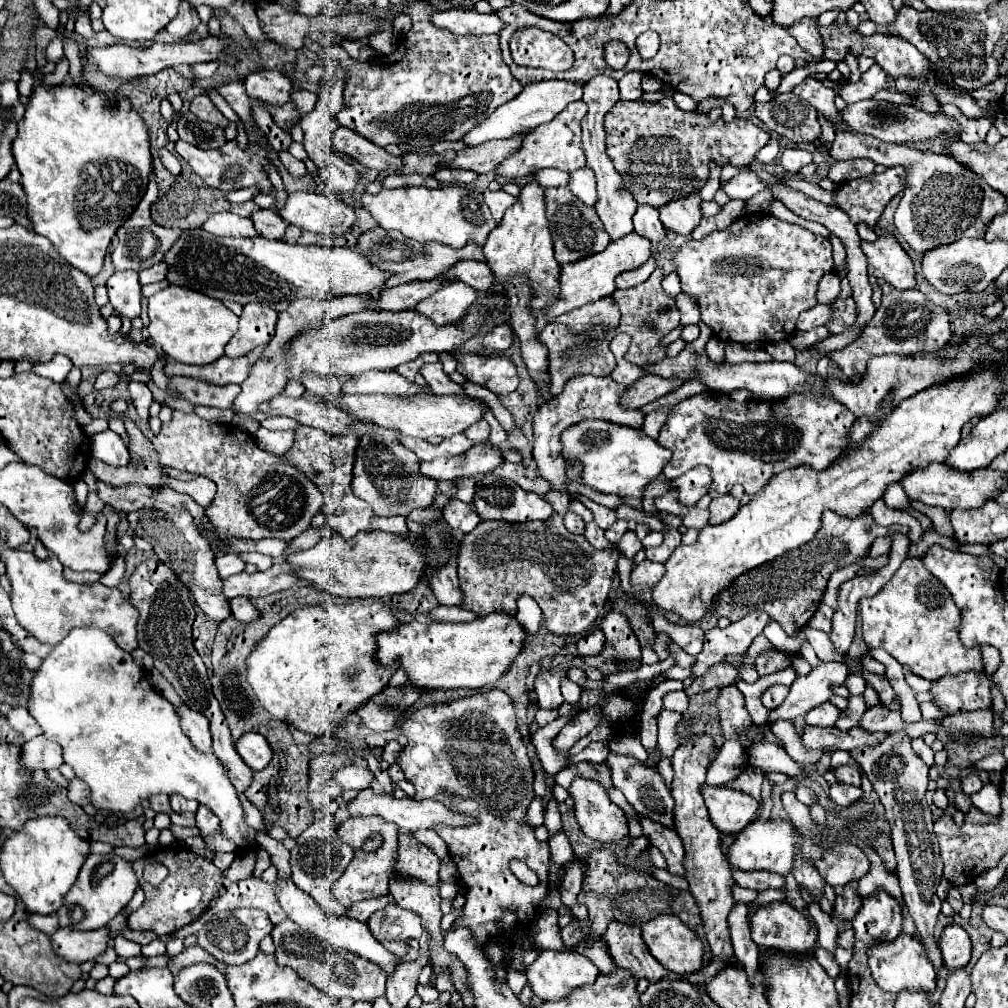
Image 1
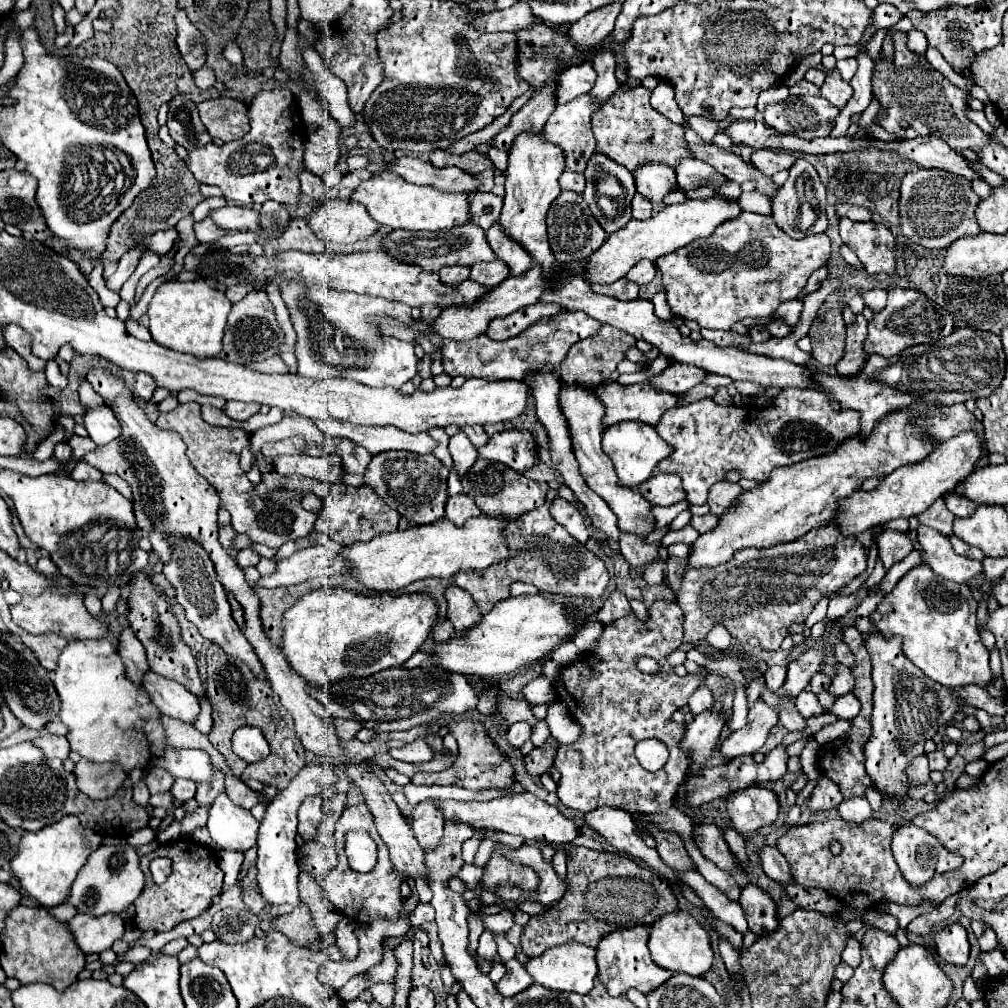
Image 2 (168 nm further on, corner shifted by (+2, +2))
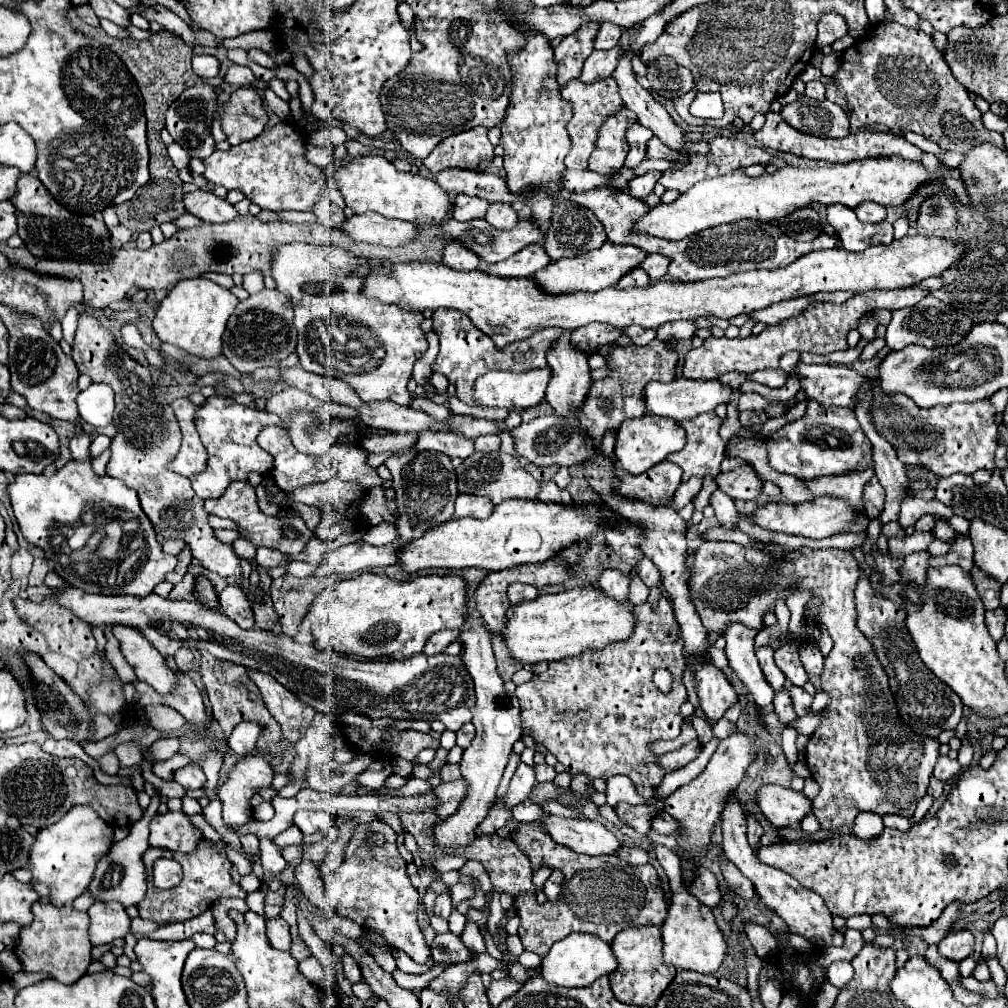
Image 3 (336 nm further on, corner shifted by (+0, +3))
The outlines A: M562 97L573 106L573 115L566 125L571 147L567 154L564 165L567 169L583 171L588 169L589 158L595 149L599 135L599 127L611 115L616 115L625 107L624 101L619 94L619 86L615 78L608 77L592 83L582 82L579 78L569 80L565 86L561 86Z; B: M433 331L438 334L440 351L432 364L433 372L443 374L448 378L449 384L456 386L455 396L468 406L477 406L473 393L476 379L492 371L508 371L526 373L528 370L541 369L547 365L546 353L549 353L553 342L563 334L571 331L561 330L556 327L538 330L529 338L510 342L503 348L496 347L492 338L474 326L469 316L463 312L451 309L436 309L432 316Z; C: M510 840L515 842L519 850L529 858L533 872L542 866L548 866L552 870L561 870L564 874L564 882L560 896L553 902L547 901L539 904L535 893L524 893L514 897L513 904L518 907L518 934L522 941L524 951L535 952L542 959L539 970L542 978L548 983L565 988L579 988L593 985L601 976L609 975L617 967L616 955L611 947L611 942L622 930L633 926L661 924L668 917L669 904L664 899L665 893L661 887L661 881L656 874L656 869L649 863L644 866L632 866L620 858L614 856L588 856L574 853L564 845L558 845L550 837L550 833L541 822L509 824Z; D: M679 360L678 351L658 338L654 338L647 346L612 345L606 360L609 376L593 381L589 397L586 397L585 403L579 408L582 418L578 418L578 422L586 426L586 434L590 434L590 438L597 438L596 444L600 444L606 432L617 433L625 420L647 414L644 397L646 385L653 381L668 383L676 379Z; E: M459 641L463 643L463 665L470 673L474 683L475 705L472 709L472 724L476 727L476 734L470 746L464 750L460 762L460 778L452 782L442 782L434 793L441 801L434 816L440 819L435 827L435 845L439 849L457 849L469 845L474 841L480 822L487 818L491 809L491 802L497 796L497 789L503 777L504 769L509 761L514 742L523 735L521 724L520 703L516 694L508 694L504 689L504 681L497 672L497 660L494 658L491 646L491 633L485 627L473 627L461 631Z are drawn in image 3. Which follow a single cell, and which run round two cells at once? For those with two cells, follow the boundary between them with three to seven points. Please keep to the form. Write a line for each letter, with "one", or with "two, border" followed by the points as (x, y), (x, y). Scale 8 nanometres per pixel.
A: one
B: one
C: two, border (610, 943), (593, 933), (573, 931), (558, 939), (549, 948), (543, 959)
D: one
E: two, border (462, 775), (467, 785), (465, 797), (458, 805), (458, 808), (441, 821)

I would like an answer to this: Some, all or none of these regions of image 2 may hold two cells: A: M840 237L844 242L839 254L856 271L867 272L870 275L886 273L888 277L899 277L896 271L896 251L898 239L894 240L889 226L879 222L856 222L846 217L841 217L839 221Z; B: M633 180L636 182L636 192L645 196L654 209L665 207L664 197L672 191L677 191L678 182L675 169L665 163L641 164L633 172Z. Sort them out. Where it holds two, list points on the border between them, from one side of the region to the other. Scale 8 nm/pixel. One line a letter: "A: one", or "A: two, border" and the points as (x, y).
A: two, border (844, 245), (856, 255), (865, 270)
B: one

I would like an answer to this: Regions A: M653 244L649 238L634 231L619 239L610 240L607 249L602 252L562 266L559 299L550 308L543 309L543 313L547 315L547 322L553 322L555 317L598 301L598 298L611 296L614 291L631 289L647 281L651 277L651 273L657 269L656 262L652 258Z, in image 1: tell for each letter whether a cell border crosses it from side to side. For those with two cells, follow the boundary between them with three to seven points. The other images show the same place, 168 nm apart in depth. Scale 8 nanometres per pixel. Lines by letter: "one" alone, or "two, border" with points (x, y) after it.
A: two, border (651, 258), (636, 268), (622, 272), (614, 280), (617, 289)

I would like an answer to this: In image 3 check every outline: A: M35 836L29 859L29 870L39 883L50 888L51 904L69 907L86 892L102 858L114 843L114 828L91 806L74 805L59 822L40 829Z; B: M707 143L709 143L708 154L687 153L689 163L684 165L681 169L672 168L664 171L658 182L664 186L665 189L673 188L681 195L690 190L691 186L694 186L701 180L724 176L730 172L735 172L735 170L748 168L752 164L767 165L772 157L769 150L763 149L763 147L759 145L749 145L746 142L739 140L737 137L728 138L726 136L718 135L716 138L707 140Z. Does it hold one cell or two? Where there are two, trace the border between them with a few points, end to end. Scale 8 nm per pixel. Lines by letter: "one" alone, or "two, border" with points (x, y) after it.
A: one
B: one

